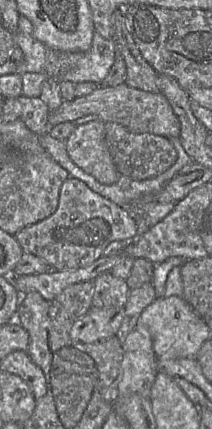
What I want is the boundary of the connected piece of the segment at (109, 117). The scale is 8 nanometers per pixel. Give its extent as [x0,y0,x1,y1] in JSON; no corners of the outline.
[48,83,181,139]

